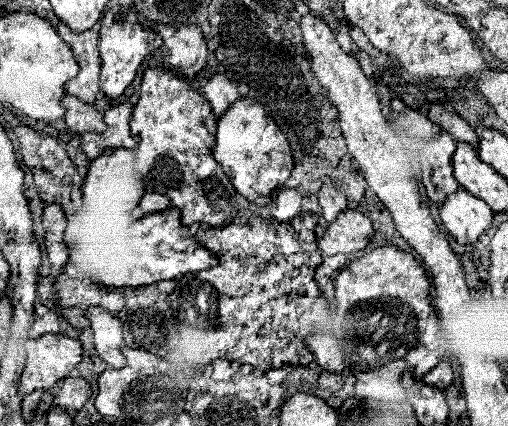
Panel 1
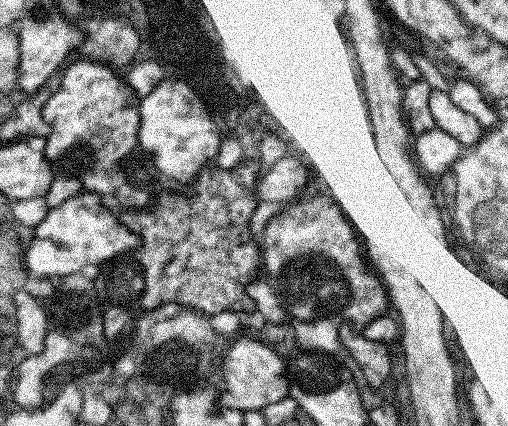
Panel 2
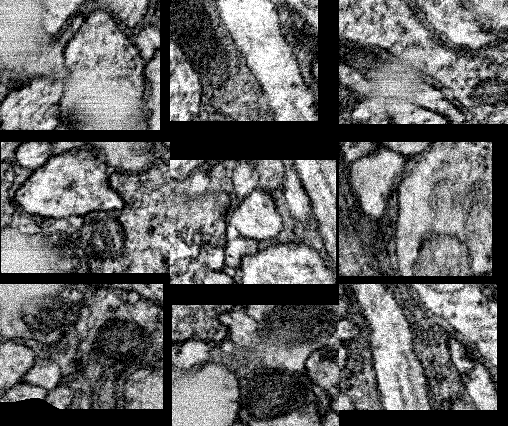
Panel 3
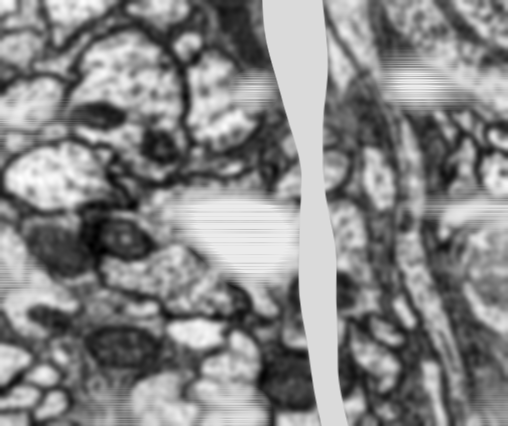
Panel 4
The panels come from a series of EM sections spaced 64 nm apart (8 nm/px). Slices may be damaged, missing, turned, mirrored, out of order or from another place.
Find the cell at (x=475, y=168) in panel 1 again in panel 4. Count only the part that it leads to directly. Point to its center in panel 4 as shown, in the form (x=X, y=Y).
(x=500, y=176)

